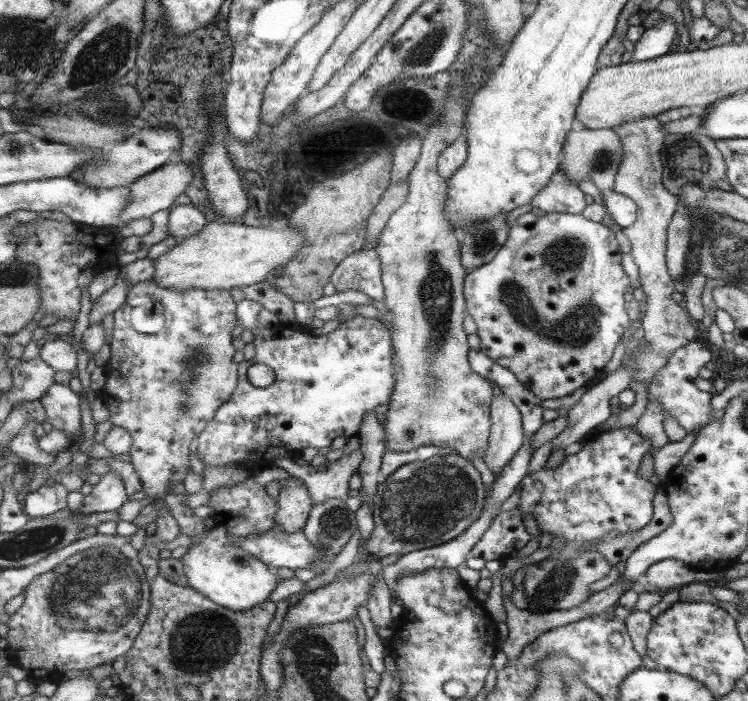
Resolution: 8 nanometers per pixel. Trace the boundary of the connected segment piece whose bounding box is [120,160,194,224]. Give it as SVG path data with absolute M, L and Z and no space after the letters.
M179 160L141 176L129 188L130 201L120 211L120 223L150 218L156 212L170 209L175 199L185 194L193 177L192 168Z

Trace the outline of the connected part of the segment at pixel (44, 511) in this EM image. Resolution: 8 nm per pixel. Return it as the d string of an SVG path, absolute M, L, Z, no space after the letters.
M58 480L52 485L45 482L36 491L25 491L21 495L23 509L29 518L47 517L68 507L68 493L68 488L64 488Z

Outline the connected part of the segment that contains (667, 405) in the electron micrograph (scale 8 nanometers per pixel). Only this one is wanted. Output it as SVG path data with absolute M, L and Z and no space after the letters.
M697 340L689 342L686 346L674 351L666 366L650 379L650 385L647 386L647 399L660 402L660 406L664 408L662 410L664 418L674 418L687 433L698 432L700 428L710 424L710 421L714 421L718 416L717 413L714 414L710 404L713 392L702 392L694 384L700 368L708 364L710 360L712 360L710 348L703 346Z

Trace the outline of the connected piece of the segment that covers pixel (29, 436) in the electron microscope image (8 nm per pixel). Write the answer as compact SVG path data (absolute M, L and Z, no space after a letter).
M28 420L16 439L10 443L10 448L19 456L21 462L29 465L30 468L52 466L56 460L56 454L42 451L34 435L35 426L36 422Z

